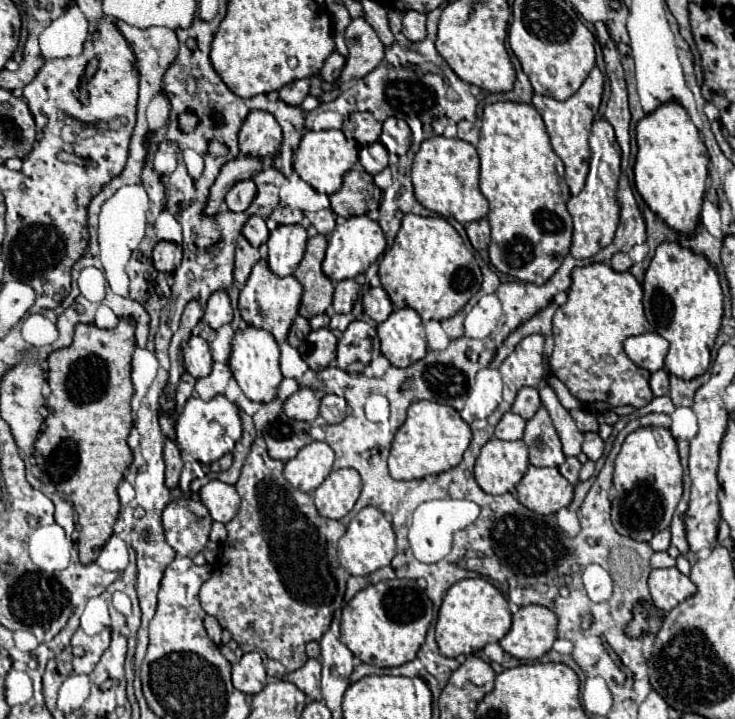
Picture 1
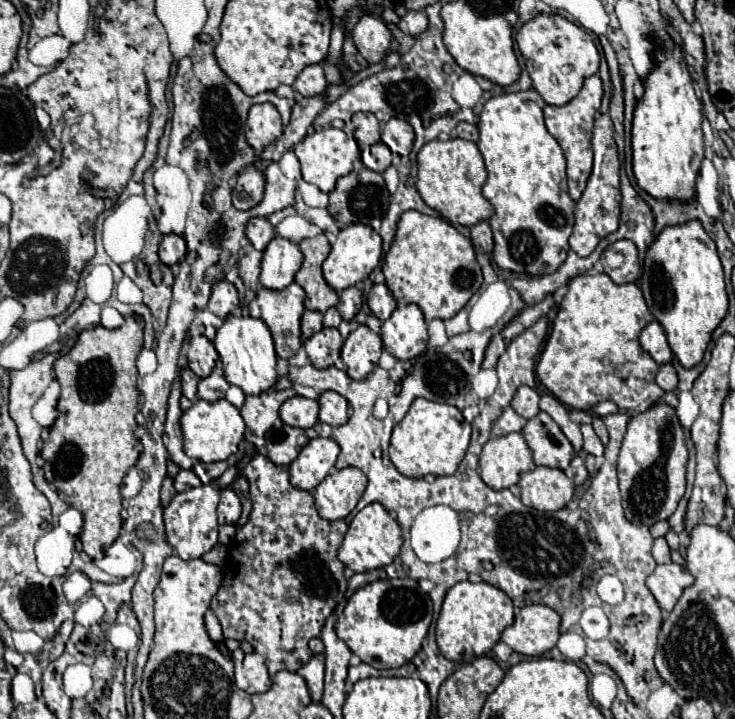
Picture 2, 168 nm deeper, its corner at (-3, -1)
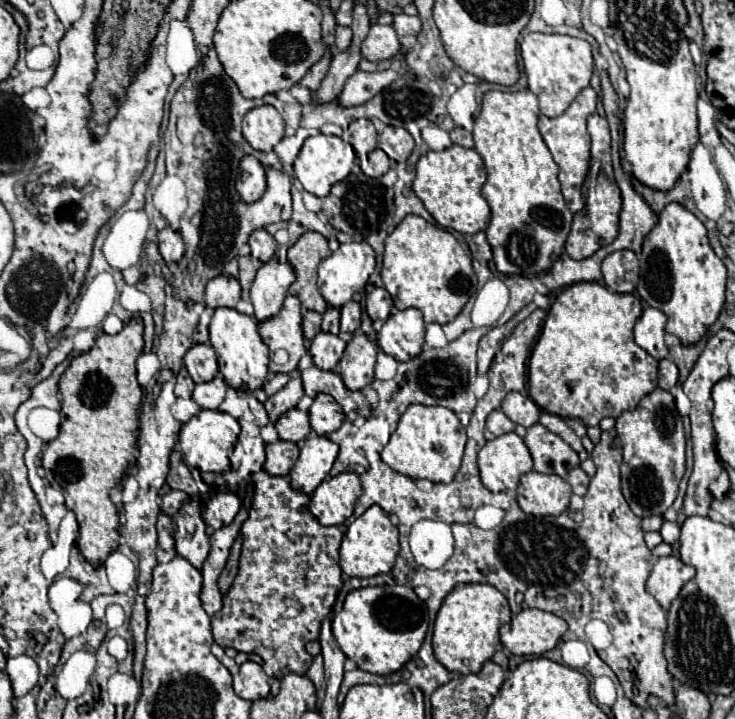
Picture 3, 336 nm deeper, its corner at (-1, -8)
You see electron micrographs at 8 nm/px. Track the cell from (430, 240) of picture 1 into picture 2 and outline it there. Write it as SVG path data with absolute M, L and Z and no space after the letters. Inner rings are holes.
M408 210L400 218L396 238L384 256L382 272L396 302L400 306L418 304L426 322L456 316L466 306L470 296L482 286L482 270L470 238L462 236L446 220L426 216L416 210Z

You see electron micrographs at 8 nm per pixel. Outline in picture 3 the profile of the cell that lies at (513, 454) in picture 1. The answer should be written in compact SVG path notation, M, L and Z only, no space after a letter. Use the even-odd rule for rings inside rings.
M504 433L478 451L478 467L482 483L500 493L518 487L520 475L532 471L532 457L518 433Z

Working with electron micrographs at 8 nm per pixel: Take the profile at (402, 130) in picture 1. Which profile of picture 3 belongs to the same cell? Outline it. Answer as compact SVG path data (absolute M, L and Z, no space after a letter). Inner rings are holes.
M388 125L380 135L378 135L378 147L396 163L404 163L412 149L414 149L414 139L404 127L392 127Z

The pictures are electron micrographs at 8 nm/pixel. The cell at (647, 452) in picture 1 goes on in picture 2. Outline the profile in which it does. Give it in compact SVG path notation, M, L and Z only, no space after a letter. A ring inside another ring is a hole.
M656 404L646 412L630 418L618 456L618 480L622 494L624 516L632 524L646 528L660 520L668 520L686 490L686 460L684 430L672 406Z

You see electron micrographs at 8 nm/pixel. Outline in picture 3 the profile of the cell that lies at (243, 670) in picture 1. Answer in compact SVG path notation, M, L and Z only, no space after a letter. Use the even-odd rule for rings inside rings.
M246 661L240 665L238 675L234 677L234 691L236 691L236 695L240 695L242 699L248 699L248 701L268 697L268 693L270 693L268 675L264 673L264 669L258 663Z

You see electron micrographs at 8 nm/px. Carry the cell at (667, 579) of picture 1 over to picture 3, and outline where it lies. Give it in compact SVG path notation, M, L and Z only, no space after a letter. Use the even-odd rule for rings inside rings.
M676 555L660 557L646 583L646 591L664 607L668 609L670 603L678 597L680 589L694 577L694 567L680 561Z

